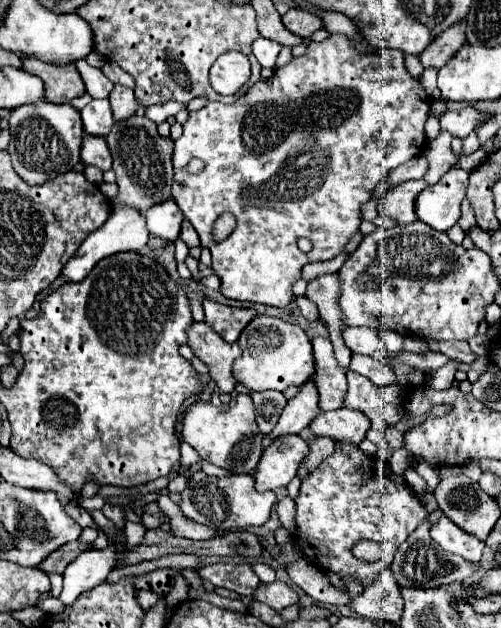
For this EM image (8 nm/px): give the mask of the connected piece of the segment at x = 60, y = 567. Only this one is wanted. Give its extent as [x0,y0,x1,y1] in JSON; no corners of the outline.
[41,540,93,575]

